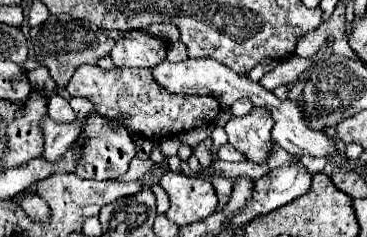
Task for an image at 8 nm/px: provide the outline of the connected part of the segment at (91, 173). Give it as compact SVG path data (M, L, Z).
M92 113L86 118L78 139L82 148L82 160L76 168L76 174L82 178L94 178L94 180L118 178L128 170L130 160L136 156L136 144L124 127L112 127L111 121L98 113Z

